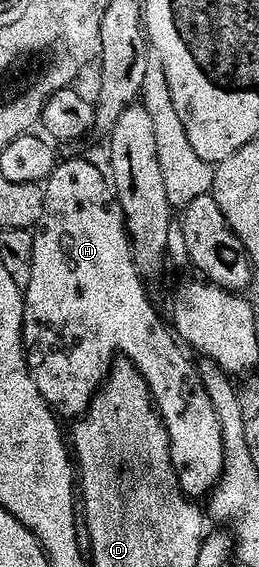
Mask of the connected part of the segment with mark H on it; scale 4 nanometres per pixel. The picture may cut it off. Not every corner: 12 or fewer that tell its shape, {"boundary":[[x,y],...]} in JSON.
{"boundary":[[92,161],[44,183],[23,291],[29,375],[58,419],[115,359],[147,380],[181,491],[223,428],[141,283]]}

